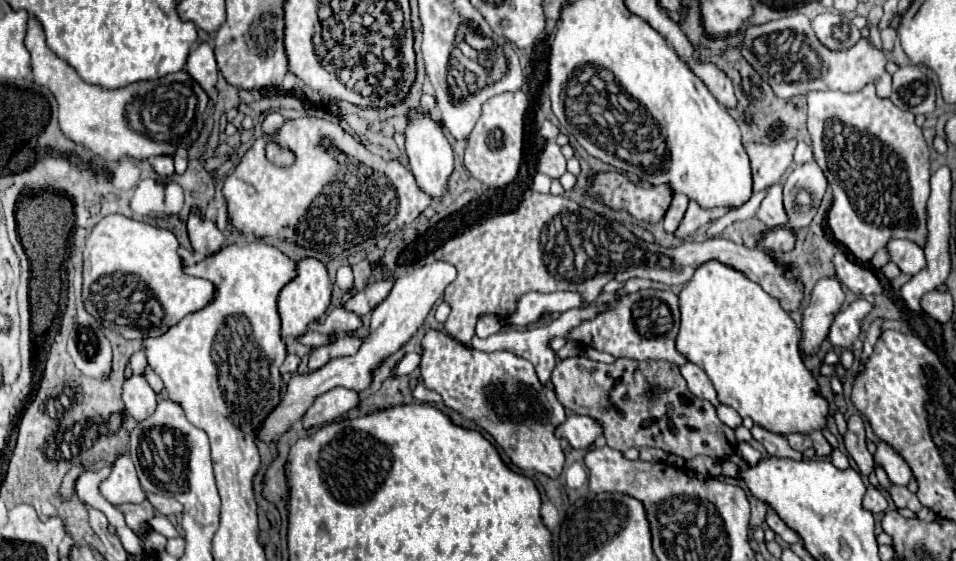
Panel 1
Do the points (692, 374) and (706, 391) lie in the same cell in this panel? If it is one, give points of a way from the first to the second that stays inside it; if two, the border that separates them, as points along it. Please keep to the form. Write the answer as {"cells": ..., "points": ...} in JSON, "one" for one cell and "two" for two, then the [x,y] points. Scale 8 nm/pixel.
{"cells":"one","points":[[699,384]]}

